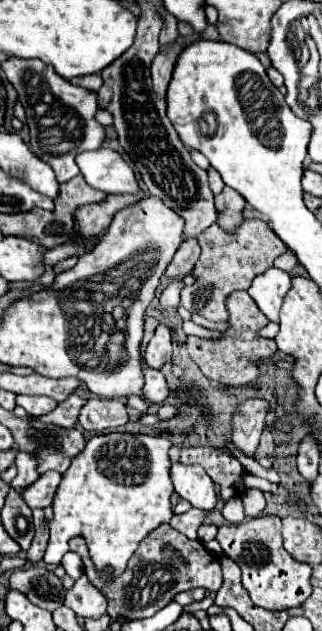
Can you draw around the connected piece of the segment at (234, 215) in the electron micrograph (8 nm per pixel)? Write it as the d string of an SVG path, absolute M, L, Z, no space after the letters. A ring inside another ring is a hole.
M229 186L223 188L223 192L215 198L215 208L221 212L219 214L219 228L227 230L227 234L233 234L241 222L243 222L243 208L245 208L245 198L231 190Z

